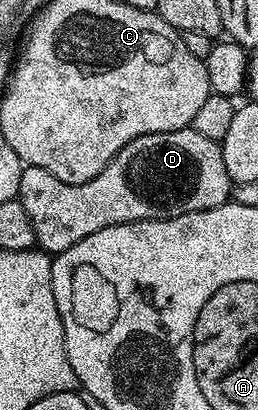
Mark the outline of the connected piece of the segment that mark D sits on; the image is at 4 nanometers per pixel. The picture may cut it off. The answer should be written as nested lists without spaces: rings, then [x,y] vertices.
[[[187,127],[132,139],[132,143],[120,150],[112,163],[108,163],[108,167],[96,175],[96,179],[88,179],[88,183],[64,183],[56,179],[56,175],[44,171],[44,167],[26,165],[20,175],[17,200],[24,203],[24,211],[28,211],[28,219],[32,219],[32,231],[36,231],[38,245],[46,253],[57,255],[80,243],[80,239],[96,231],[104,231],[104,227],[131,225],[134,221],[167,221],[192,211],[208,211],[217,205],[226,204],[231,197],[232,182],[228,167],[224,167],[221,144],[212,139],[204,139],[204,135]]]

